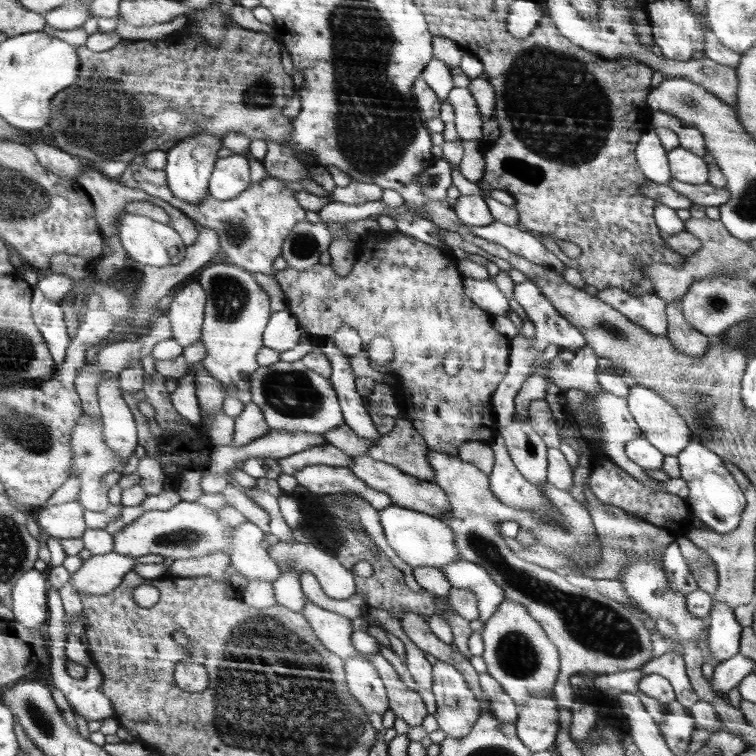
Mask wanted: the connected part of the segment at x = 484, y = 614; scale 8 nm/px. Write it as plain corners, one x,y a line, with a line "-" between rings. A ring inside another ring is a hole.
459,559
443,566
442,572
452,588
474,592
474,596
479,599
479,620
484,624
505,599
502,588
490,578
490,573
474,562

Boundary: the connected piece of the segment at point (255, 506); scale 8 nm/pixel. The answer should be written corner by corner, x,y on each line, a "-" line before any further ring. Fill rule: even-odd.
228,485
224,490
219,492
232,507
239,510
246,520
253,522
260,529
263,535
267,535
269,531
270,515
267,510
264,510
258,503
252,500
242,490
238,490
237,485

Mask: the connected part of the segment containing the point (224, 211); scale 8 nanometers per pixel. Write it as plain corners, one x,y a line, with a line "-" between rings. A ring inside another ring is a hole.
132,162
124,176
117,179
120,184
140,188
152,196
169,202
174,208
180,209
187,217
201,228
211,228
218,235
220,251
228,256
233,265
247,269
248,272
262,272
274,276
274,262
281,255
283,244
291,235
296,223
304,222
306,211
296,199
296,191
282,184
282,180
268,176
262,182
252,183
235,199
218,200
210,192
202,203
190,204
177,199
168,186
167,174
160,170
151,170

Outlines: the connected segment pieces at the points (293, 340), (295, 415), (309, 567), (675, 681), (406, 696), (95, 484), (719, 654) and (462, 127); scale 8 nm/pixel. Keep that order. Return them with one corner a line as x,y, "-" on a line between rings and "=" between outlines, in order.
286,308
273,312
271,322
264,331
264,344
272,350
284,352
299,343
304,332
299,327
296,317
=
299,360
276,361
270,366
260,366
251,380
251,391
251,400
260,407
271,429
322,435
345,424
334,386
327,377
=
279,542
270,546
267,553
278,563
280,576
288,571
298,571
298,578
300,578
304,571
310,571
318,580
320,587
324,588
323,592
326,596
331,599
346,599
356,593
355,576
352,571
342,566
335,556
316,548
312,542
=
664,654
641,668
643,675
659,674
670,681
673,686
678,704
682,704
686,710
692,708
698,702
699,696
693,691
690,684
683,658
678,654
=
365,654
372,665
381,669
383,683
386,685
387,696
390,698
390,707
396,718
401,718
411,727
420,726
428,716
426,705
416,690
408,689
396,673
396,670
381,655
373,658
=
85,412
76,425
72,439
76,451
72,474
78,475
82,482
79,500
84,503
84,506
88,510
96,512
111,511
112,505
110,504
110,498
108,498
110,486
106,486
104,483
104,476
106,476
108,472
114,472
114,470
120,472
123,468
123,460
121,460
119,452
116,452
115,449
107,443
105,430
103,418
91,418
89,414
=
724,603
712,604
708,620
708,649
714,661
722,663
738,654
743,627
736,621
734,609
=
454,87
448,96
448,102
454,108
454,123
461,141
483,140
483,114
479,104
468,88

